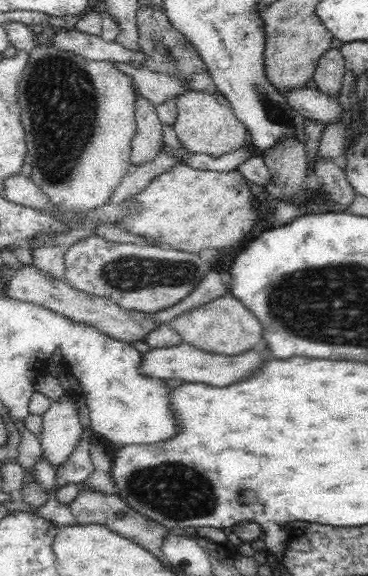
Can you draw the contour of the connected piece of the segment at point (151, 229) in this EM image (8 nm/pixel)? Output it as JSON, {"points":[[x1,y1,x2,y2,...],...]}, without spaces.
{"points":[[174,164,171,169,153,177,146,187,134,196,140,213,128,213,124,221,116,221,114,227,132,236,146,240,150,246,167,248,199,255,206,249,219,253,234,249,242,239,248,239,249,232,258,219,258,211,252,207,252,196,246,189,246,179,237,171,196,171,187,165]]}

